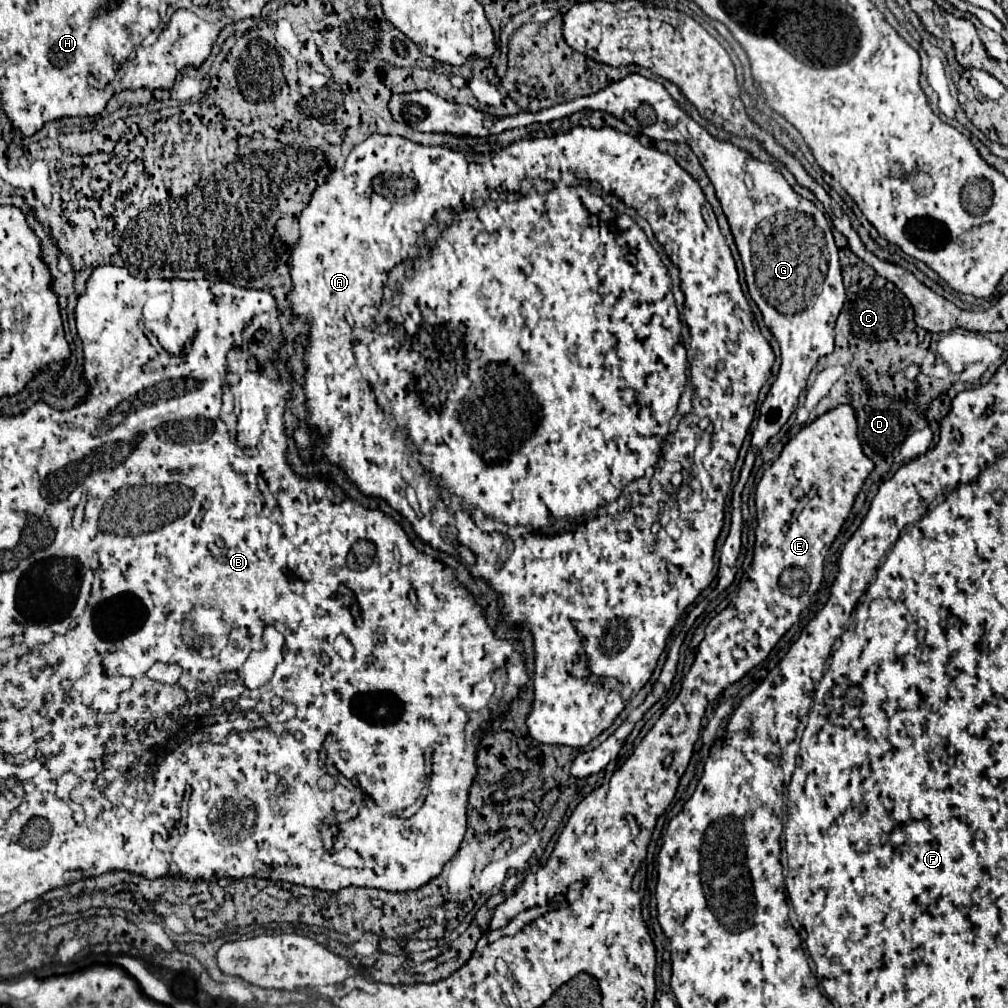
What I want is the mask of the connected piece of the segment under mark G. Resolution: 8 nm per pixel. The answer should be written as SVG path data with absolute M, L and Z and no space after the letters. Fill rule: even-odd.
M631 73L597 93L541 109L537 113L523 111L509 117L493 117L493 127L489 127L489 123L485 123L485 115L481 115L481 111L473 109L471 105L449 103L431 91L393 95L389 101L393 119L399 123L403 119L403 123L417 131L471 137L487 137L505 129L525 127L529 123L549 123L583 109L607 111L651 139L689 143L693 153L699 157L731 225L735 245L745 265L749 293L761 309L765 325L771 329L781 347L779 375L761 405L761 415L751 436L753 447L765 447L767 441L779 433L779 429L795 411L799 393L805 389L807 377L817 359L833 351L833 327L847 295L841 274L839 249L835 245L828 220L811 201L793 191L793 187L785 181L773 163L759 161L733 143L709 135L707 129L695 123L673 101L661 83L639 73ZM817 225L821 225L821 229ZM825 241L829 253L825 249Z

